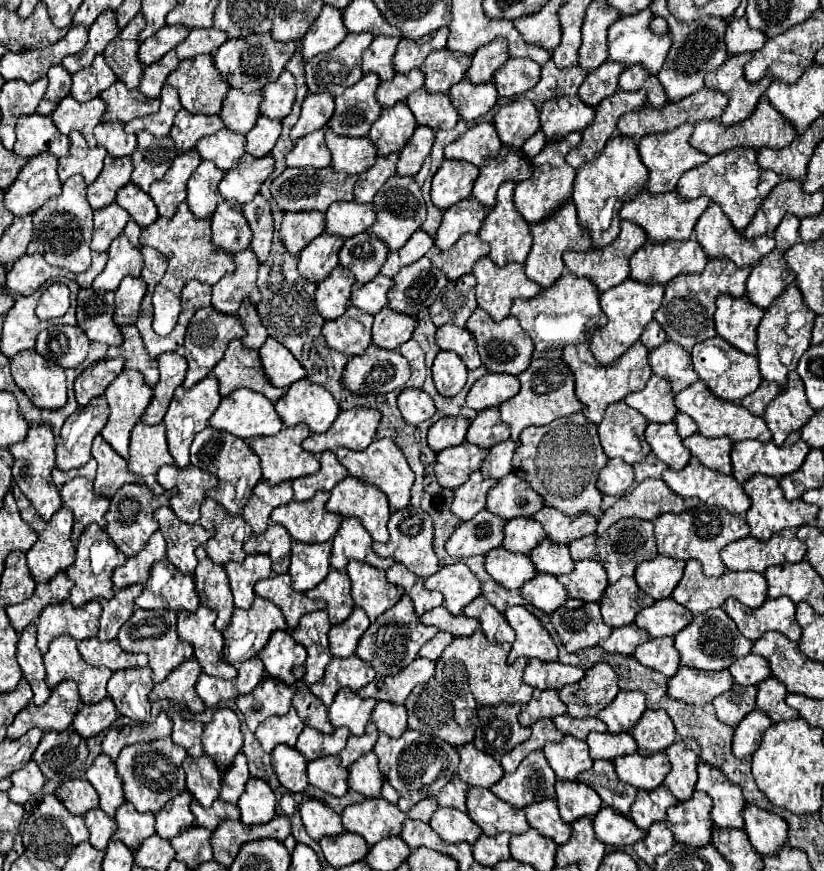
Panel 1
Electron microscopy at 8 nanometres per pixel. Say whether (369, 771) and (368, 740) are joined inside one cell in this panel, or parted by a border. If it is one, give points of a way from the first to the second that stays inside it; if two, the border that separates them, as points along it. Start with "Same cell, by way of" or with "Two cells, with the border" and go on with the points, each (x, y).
Two cells, with the border (348, 768), (353, 763), (355, 763), (355, 761), (357, 761), (359, 757), (363, 757), (363, 755), (373, 752)

